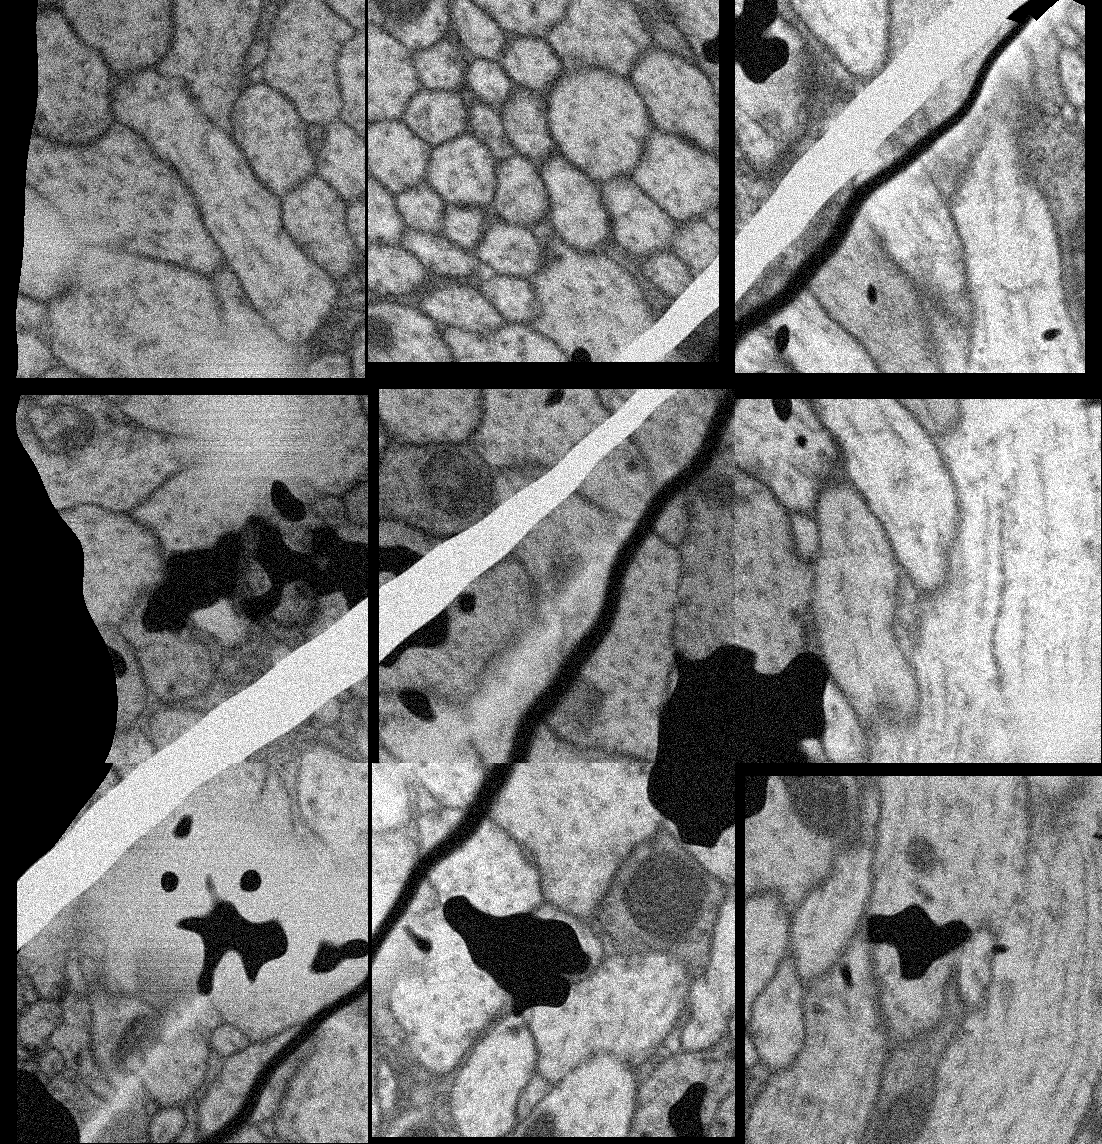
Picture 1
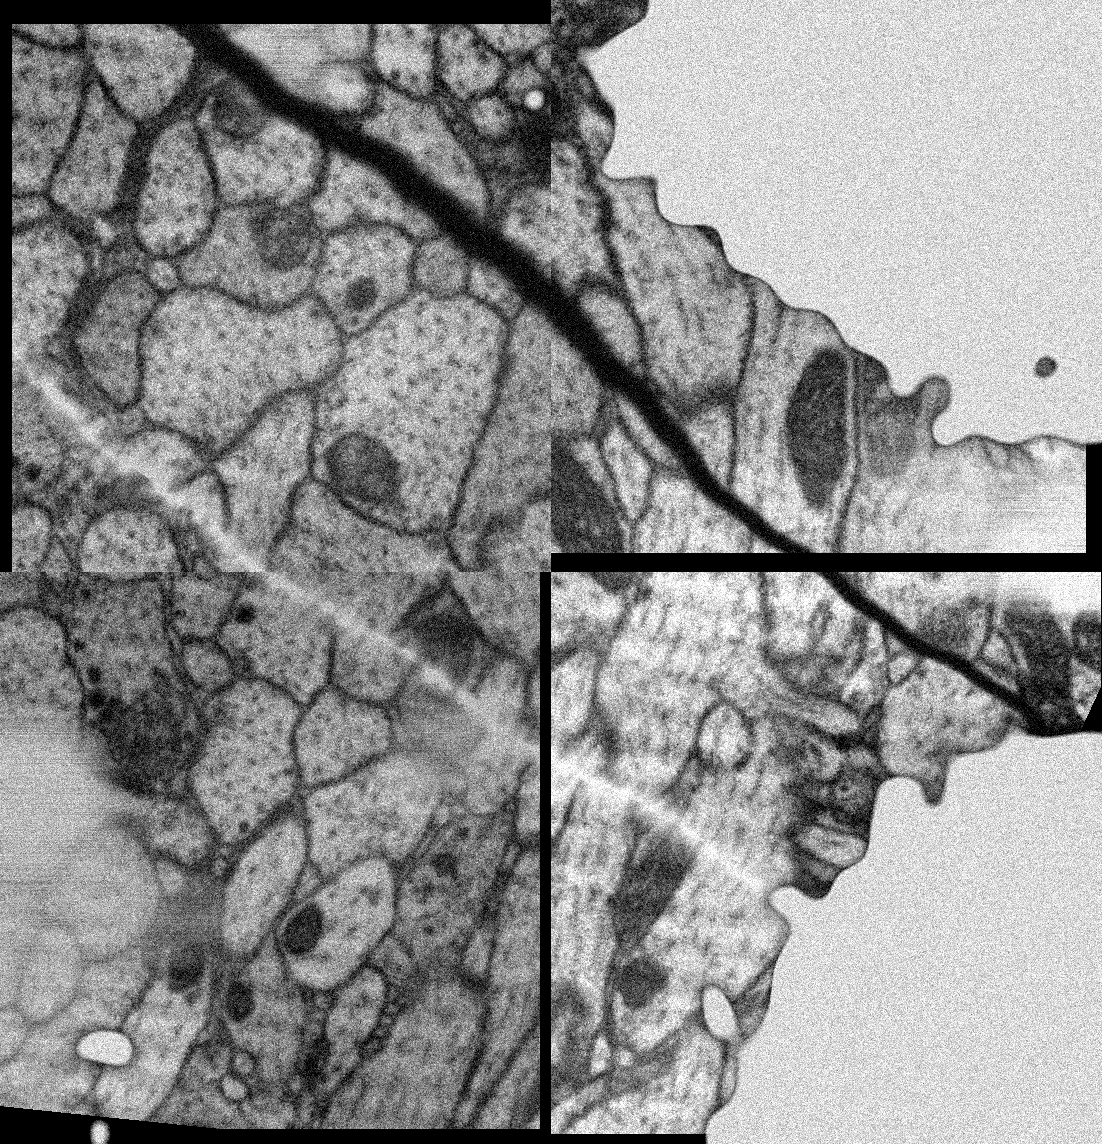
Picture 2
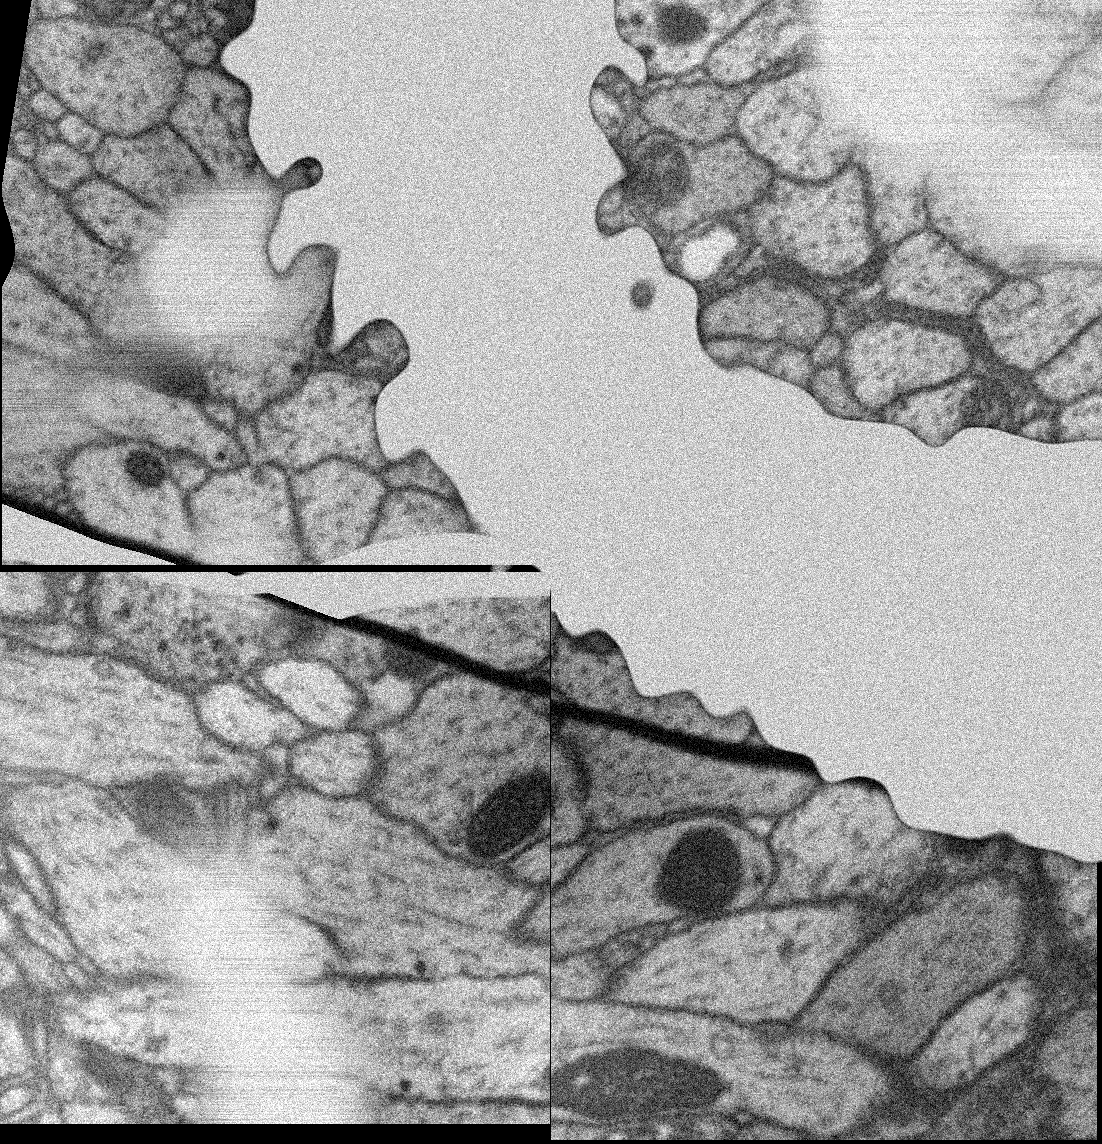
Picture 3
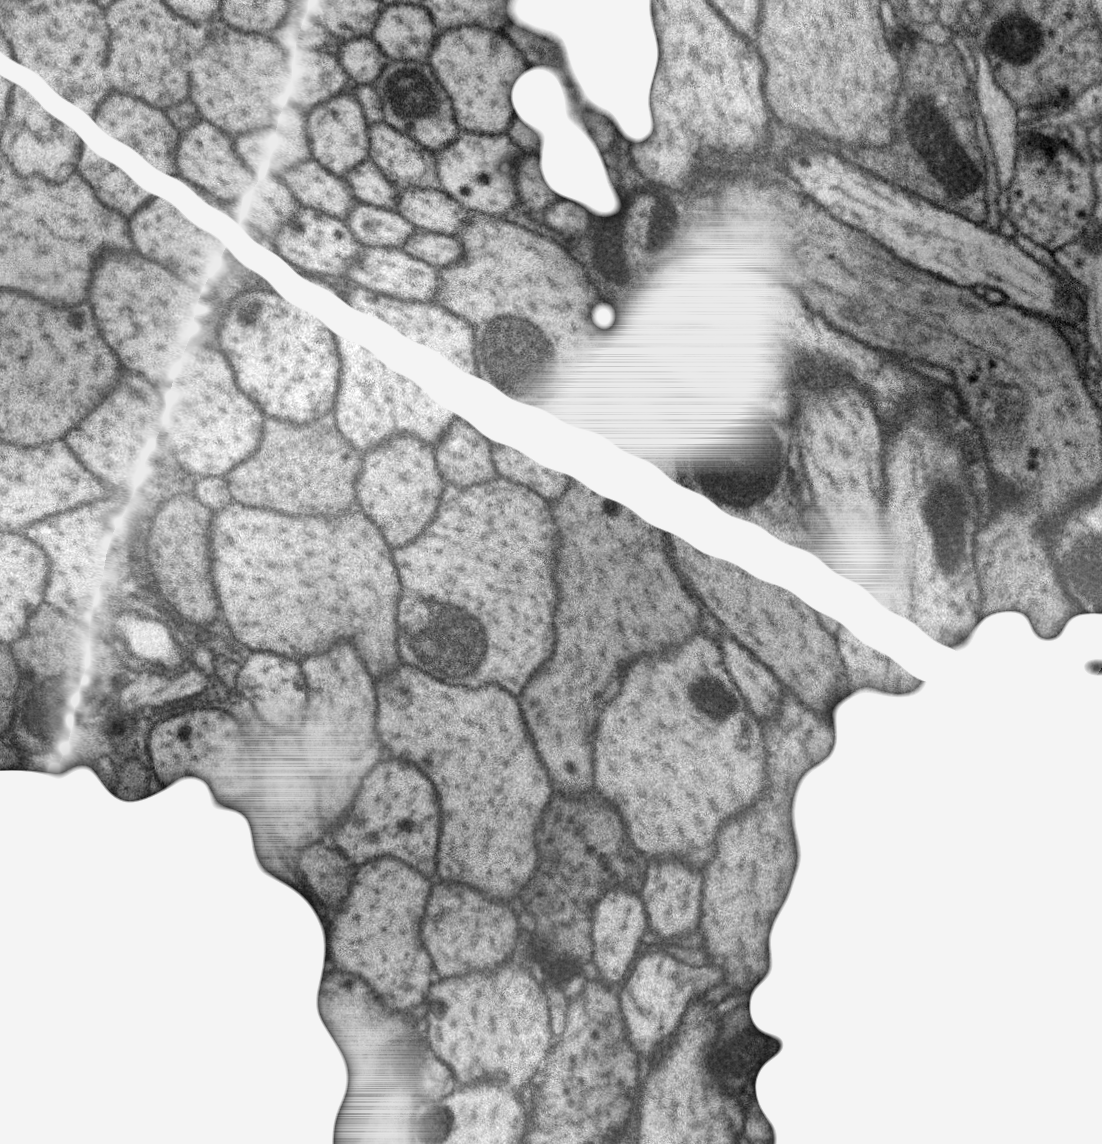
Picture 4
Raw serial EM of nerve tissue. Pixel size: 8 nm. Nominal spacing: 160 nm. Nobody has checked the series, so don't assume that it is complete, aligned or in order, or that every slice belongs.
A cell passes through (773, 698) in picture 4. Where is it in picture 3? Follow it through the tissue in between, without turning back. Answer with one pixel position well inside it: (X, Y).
(540, 863)

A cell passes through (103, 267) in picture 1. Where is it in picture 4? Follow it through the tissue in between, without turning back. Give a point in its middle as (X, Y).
(21, 373)

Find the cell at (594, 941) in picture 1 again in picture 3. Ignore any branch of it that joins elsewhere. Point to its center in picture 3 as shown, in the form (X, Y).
(337, 509)

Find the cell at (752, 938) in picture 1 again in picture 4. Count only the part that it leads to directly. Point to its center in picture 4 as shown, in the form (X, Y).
(619, 922)

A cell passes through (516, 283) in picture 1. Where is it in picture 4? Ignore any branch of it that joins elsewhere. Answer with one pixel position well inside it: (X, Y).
(444, 251)

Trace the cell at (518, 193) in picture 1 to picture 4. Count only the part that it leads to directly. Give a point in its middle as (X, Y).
(401, 159)

